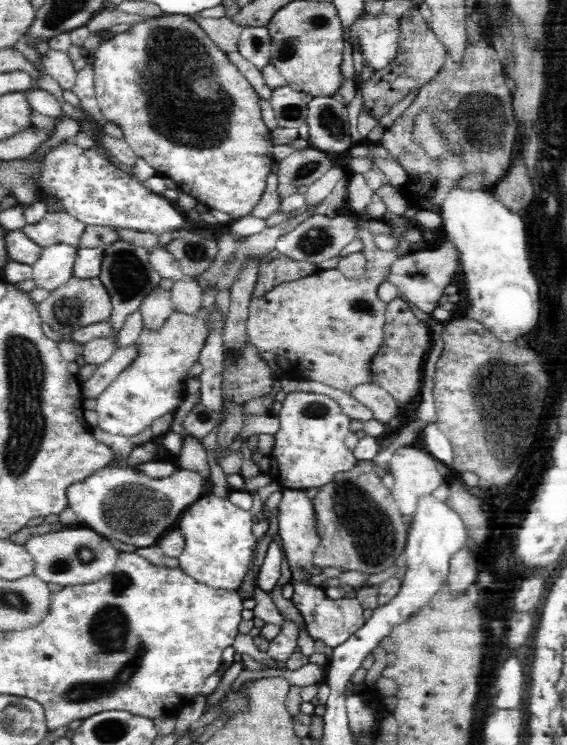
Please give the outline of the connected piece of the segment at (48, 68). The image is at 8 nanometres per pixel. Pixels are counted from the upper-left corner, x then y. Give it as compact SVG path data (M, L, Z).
M50 46L44 54L38 54L36 60L26 58L36 72L48 74L48 78L59 82L64 91L69 90L74 82L76 72L73 69L73 60L69 52L63 52Z

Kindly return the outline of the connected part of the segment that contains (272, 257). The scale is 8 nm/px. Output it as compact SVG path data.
M270 249L262 258L252 294L253 300L264 298L276 286L310 276L317 268L311 262L294 260L278 249Z

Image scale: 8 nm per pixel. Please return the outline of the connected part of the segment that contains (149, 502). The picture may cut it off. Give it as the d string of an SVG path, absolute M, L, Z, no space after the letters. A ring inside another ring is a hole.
M99 427L93 428L93 436L110 450L110 462L69 486L70 510L79 518L81 526L103 538L116 539L136 548L157 545L164 535L177 527L181 514L204 495L205 478L183 469L169 477L152 477L130 464L136 447L130 437L107 434Z

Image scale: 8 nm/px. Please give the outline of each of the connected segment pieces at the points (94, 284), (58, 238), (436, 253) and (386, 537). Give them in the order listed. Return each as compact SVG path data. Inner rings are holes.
M72 275L64 286L56 288L38 306L39 320L45 322L55 330L60 332L63 340L72 340L71 334L78 327L98 324L108 320L112 312L112 297L100 277L82 278Z
M68 211L49 212L34 226L24 226L26 234L41 248L64 243L76 246L85 224Z
M448 239L438 249L416 249L412 254L398 260L388 274L388 281L396 285L402 300L406 303L412 302L422 314L432 317L432 311L440 306L440 298L446 286L454 283L457 268L457 254L454 245Z
M359 461L358 465L345 473L334 476L334 480L326 486L321 486L314 498L310 499L314 511L311 527L316 534L318 544L311 552L311 566L318 568L336 568L340 572L356 571L364 576L380 574L394 566L398 556L402 556L406 540L408 540L408 528L402 522L402 514L394 502L391 489L381 481L381 478L372 470L370 461Z

